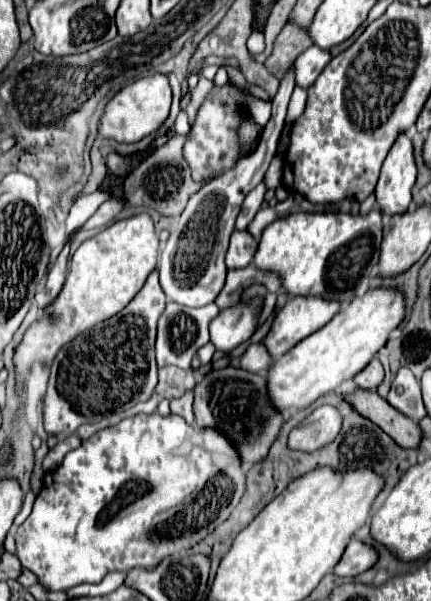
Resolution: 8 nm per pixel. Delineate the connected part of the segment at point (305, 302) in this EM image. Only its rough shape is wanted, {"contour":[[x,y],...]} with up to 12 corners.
{"contour":[[291,297],[265,337],[279,359],[327,325],[339,301]]}

